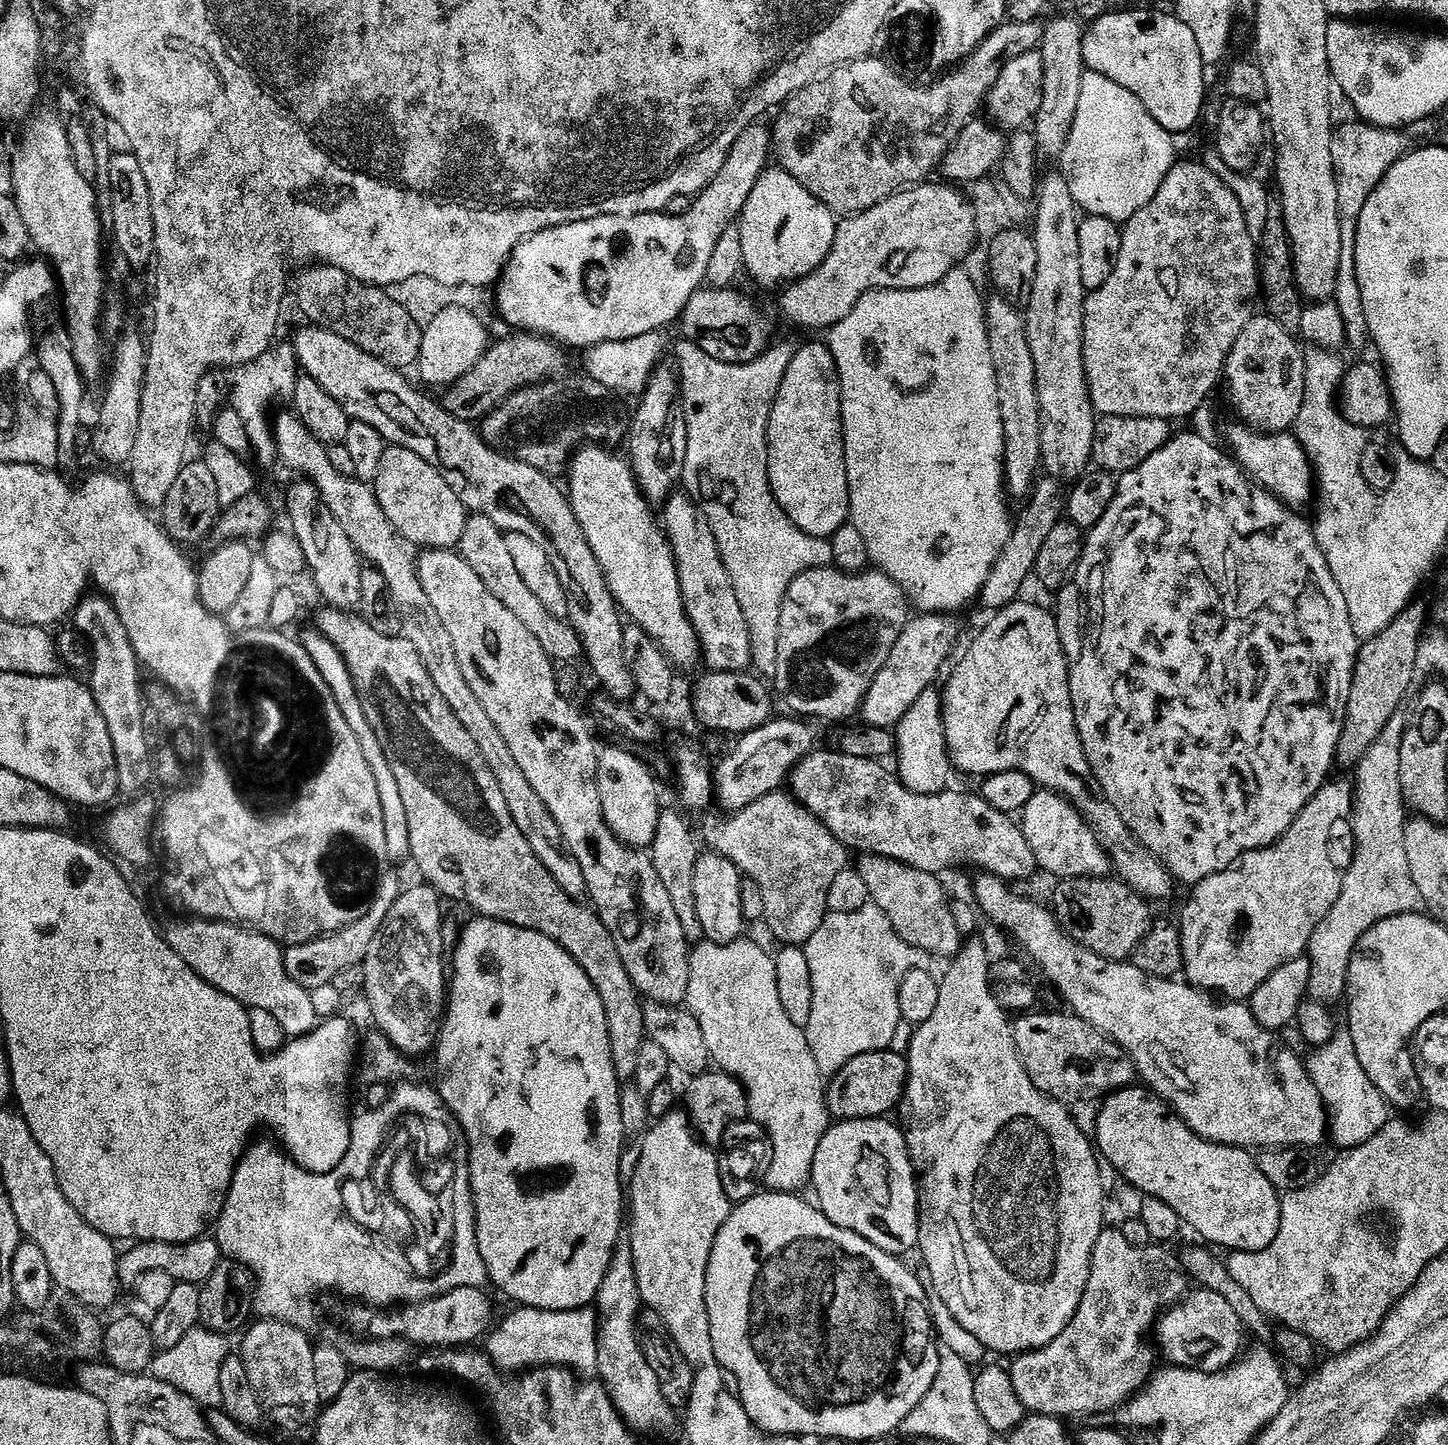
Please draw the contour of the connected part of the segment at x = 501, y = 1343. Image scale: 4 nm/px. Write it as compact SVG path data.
M523 1306L515 1309L496 1329L489 1331L486 1336L488 1348L486 1354L496 1365L497 1369L524 1368L520 1370L532 1370L537 1366L551 1366L554 1368L569 1369L581 1377L595 1373L598 1369L598 1346L600 1345L600 1333L598 1331L598 1312L595 1307L575 1308L574 1310L562 1310L561 1312L547 1312L541 1308L526 1308Z

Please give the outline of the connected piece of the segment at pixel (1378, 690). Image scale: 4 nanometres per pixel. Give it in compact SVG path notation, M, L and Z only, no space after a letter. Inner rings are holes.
M1412 602L1404 612L1394 618L1391 627L1384 632L1363 641L1359 645L1357 654L1356 669L1353 671L1353 682L1350 686L1350 698L1346 706L1344 729L1341 738L1344 744L1338 742L1335 763L1341 768L1355 769L1357 764L1363 758L1363 755L1370 750L1375 740L1383 732L1383 728L1396 711L1402 708L1403 700L1407 698L1408 691L1413 691L1413 680L1415 678L1415 658L1418 657L1418 646L1421 637L1426 631L1424 625L1424 608L1419 602Z

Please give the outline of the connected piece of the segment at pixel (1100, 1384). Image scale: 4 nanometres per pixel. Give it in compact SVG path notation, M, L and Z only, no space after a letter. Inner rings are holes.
M1105 1227L1100 1233L1092 1251L1092 1264L1088 1268L1088 1281L1082 1300L1062 1334L1058 1334L1058 1338L1054 1338L1054 1342L1045 1348L1021 1352L1013 1359L1016 1360L1010 1367L1013 1389L1029 1413L1057 1418L1103 1414L1119 1408L1152 1379L1158 1356L1150 1337L1162 1313L1184 1299L1186 1276L1176 1269L1174 1261L1168 1260L1163 1247L1139 1248L1120 1232L1119 1227Z

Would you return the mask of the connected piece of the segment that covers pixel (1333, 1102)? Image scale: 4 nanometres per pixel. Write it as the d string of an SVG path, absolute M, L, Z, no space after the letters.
M1346 1028L1337 1029L1329 1043L1319 1047L1314 1054L1311 1059L1307 1059L1306 1067L1311 1080L1315 1084L1315 1088L1320 1091L1320 1097L1324 1100L1325 1112L1328 1113L1331 1139L1334 1138L1339 1145L1338 1148L1342 1150L1356 1148L1358 1145L1366 1143L1389 1121L1390 1113L1388 1112L1390 1112L1390 1106L1375 1084L1369 1080L1365 1070L1363 1070L1357 1060L1350 1033Z

